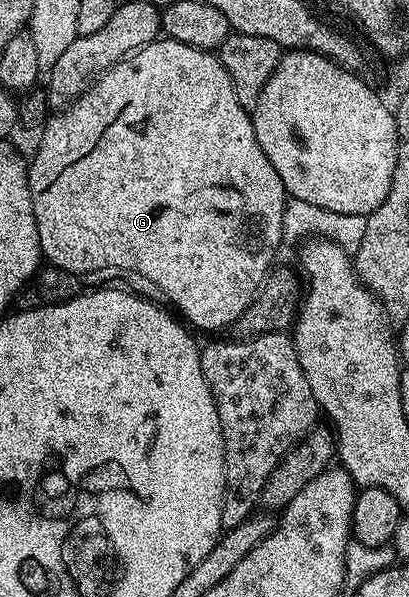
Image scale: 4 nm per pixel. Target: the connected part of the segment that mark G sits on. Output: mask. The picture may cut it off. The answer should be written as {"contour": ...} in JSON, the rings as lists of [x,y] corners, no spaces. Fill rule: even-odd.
{"contour":[[[158,37],[156,42],[141,47],[132,56],[114,64],[68,108],[54,113],[46,121],[39,137],[41,143],[33,154],[33,162],[31,158],[28,163],[29,187],[41,253],[48,265],[78,276],[97,274],[100,270],[125,270],[129,274],[142,274],[144,278],[151,280],[151,284],[160,293],[162,290],[177,305],[176,313],[190,327],[221,330],[224,326],[232,327],[241,319],[243,312],[247,312],[247,308],[265,285],[266,278],[275,266],[273,257],[276,256],[277,249],[283,246],[283,212],[287,195],[283,180],[279,180],[279,172],[271,168],[267,152],[263,152],[263,148],[259,148],[259,140],[255,140],[250,111],[239,104],[235,84],[231,84],[231,76],[227,76],[216,53],[179,44],[173,38]]]}

